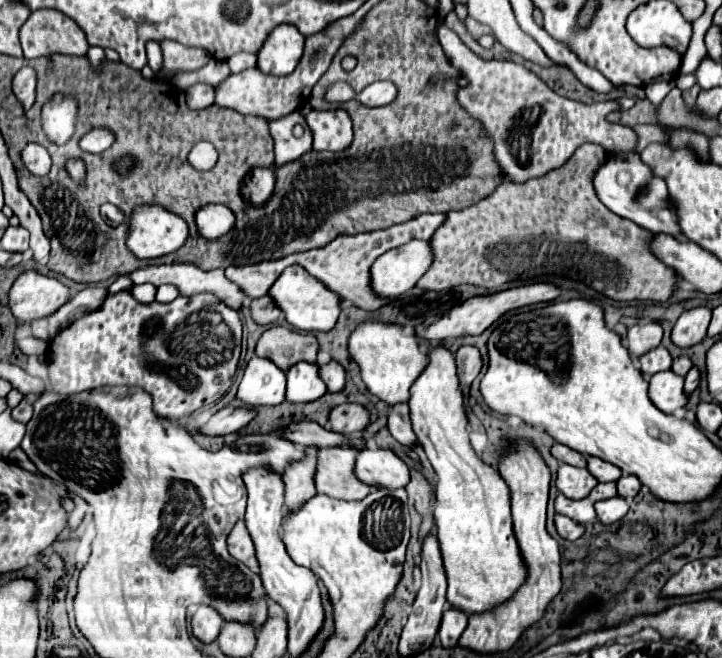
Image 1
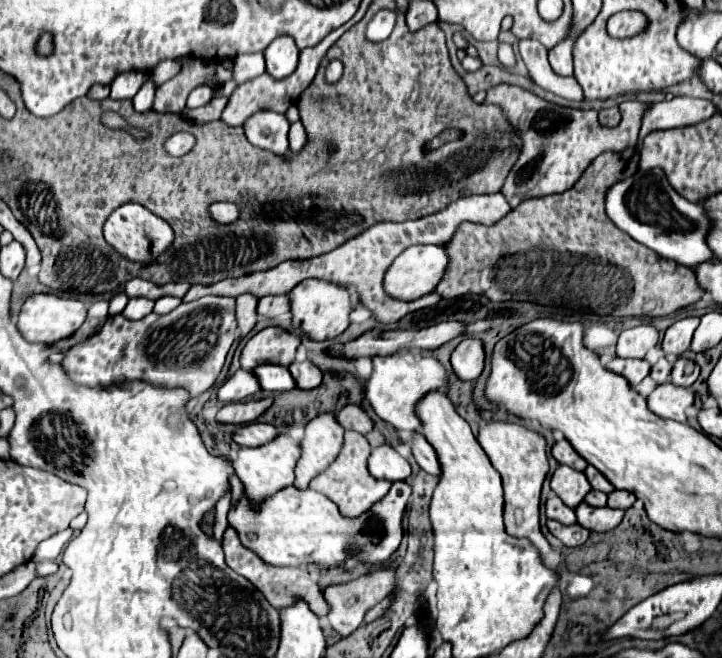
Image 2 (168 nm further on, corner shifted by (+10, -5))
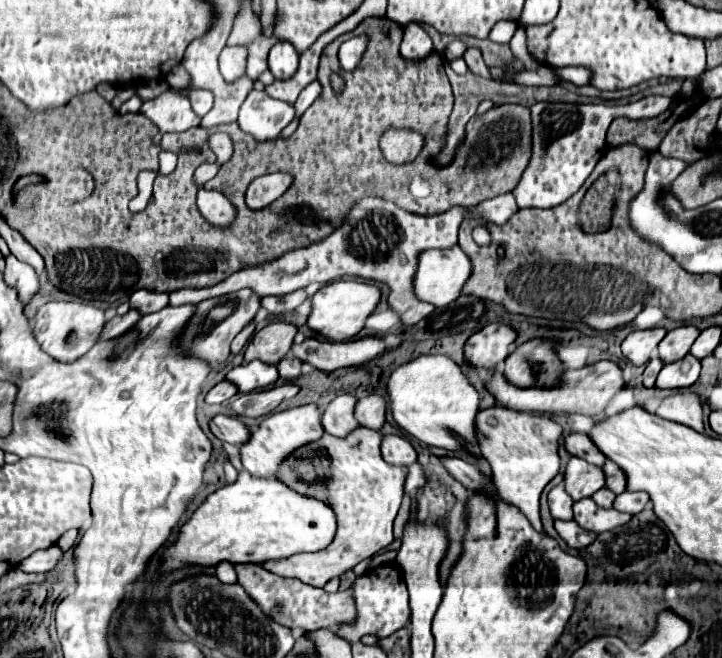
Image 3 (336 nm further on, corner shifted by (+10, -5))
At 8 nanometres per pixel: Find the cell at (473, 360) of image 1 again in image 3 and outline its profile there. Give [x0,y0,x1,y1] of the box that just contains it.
[466,323,518,369]

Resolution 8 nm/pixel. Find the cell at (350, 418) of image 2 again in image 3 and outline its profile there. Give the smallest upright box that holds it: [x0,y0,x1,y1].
[356,395,386,429]

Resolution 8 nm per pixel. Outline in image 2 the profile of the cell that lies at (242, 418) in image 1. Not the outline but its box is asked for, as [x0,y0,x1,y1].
[216,399,272,425]

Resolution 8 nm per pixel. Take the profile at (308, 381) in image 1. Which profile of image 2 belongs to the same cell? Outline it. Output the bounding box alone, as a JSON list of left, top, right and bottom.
[254,363,296,393]

